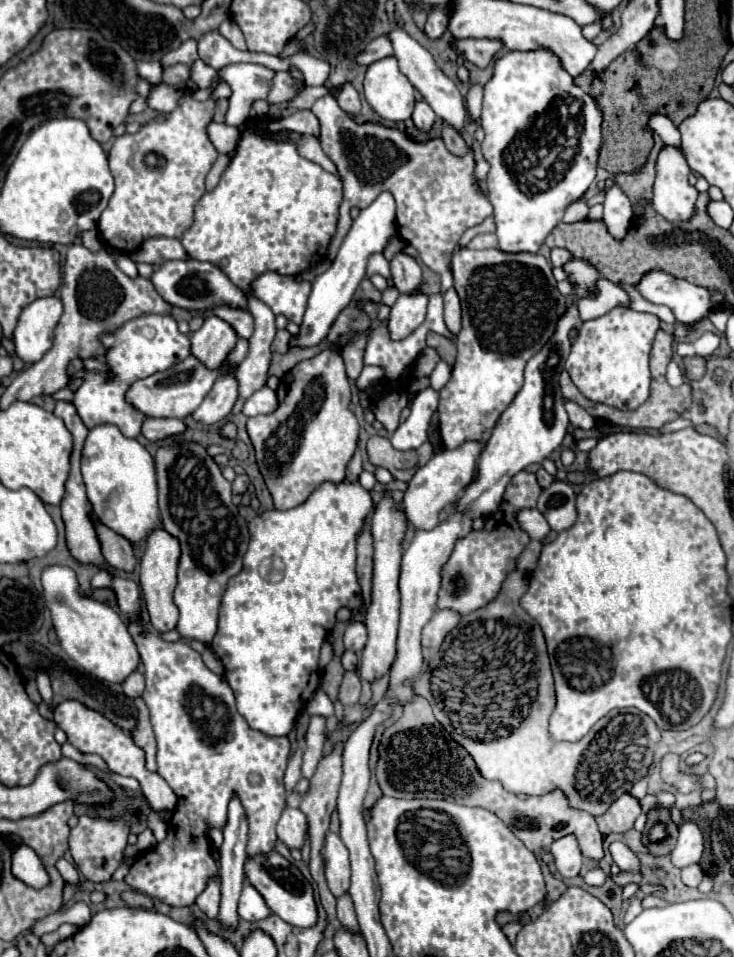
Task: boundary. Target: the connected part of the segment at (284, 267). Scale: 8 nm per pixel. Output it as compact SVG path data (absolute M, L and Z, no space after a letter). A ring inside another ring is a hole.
M260 127L246 129L236 145L234 157L226 167L220 183L214 191L204 193L202 199L196 203L194 223L184 233L182 245L188 251L188 257L198 261L214 263L222 269L234 285L244 289L248 299L248 309L254 317L254 335L250 337L250 353L238 367L238 385L240 397L234 405L234 413L238 413L244 401L258 391L266 383L266 371L270 363L270 343L277 332L275 315L271 309L260 300L252 297L250 281L266 271L276 271L280 275L300 275L326 259L328 243L336 231L338 221L338 207L342 201L342 181L338 175L324 171L318 163L312 163L296 151L292 143L278 143L276 135L264 133Z

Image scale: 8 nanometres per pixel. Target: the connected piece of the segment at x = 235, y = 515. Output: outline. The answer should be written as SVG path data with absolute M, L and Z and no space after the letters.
M172 441L182 447L160 447L156 451L158 503L164 529L178 539L182 547L178 563L178 585L174 603L180 609L178 631L186 639L210 643L216 633L218 607L226 583L240 573L242 559L250 543L248 523L232 503L232 483L222 477L216 461L200 443Z

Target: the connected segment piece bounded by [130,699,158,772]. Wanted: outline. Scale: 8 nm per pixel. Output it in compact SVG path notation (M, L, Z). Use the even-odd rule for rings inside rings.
M134 699L134 703L136 703L140 715L138 715L136 729L130 735L146 751L147 769L156 772L158 769L158 765L156 765L156 737L154 737L152 725L150 725L150 713L148 713L148 707L146 707L146 703L142 699Z

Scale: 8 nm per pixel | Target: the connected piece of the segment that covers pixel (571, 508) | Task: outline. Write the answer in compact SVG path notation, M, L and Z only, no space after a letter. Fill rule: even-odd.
M554 481L550 487L542 489L538 497L538 511L546 517L554 531L564 531L576 523L576 493L570 483Z

